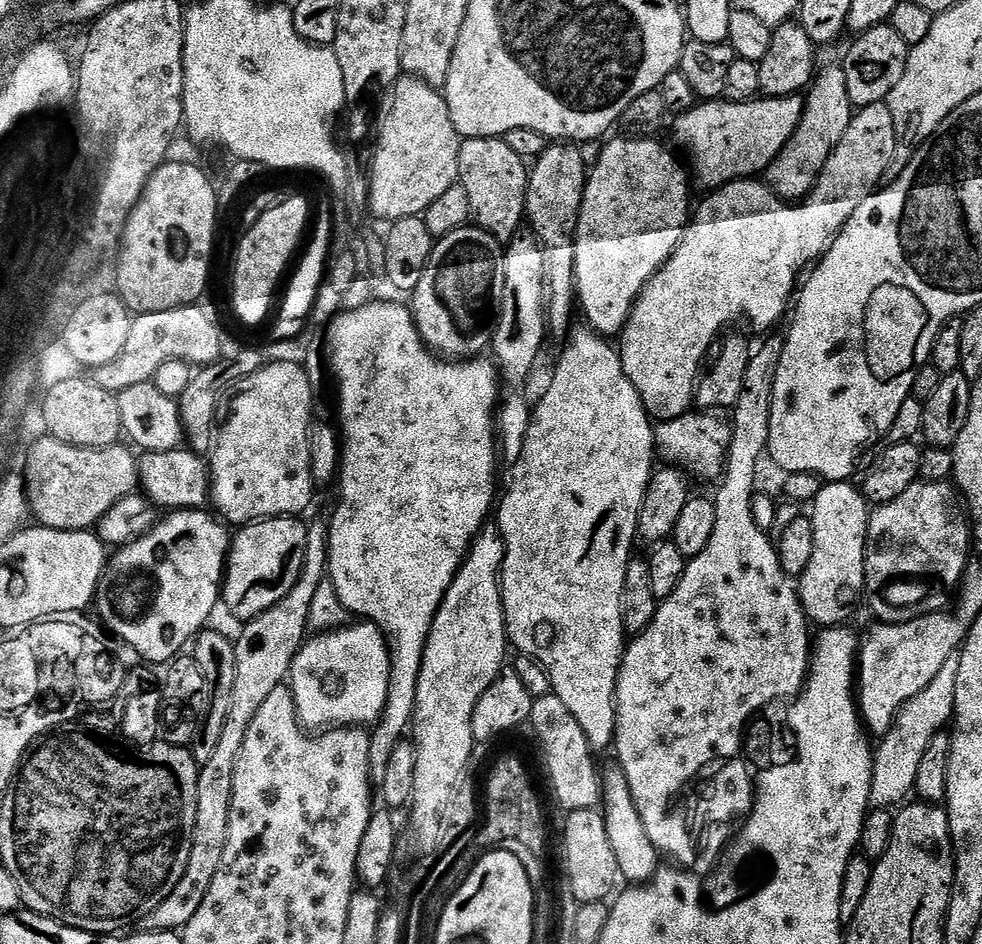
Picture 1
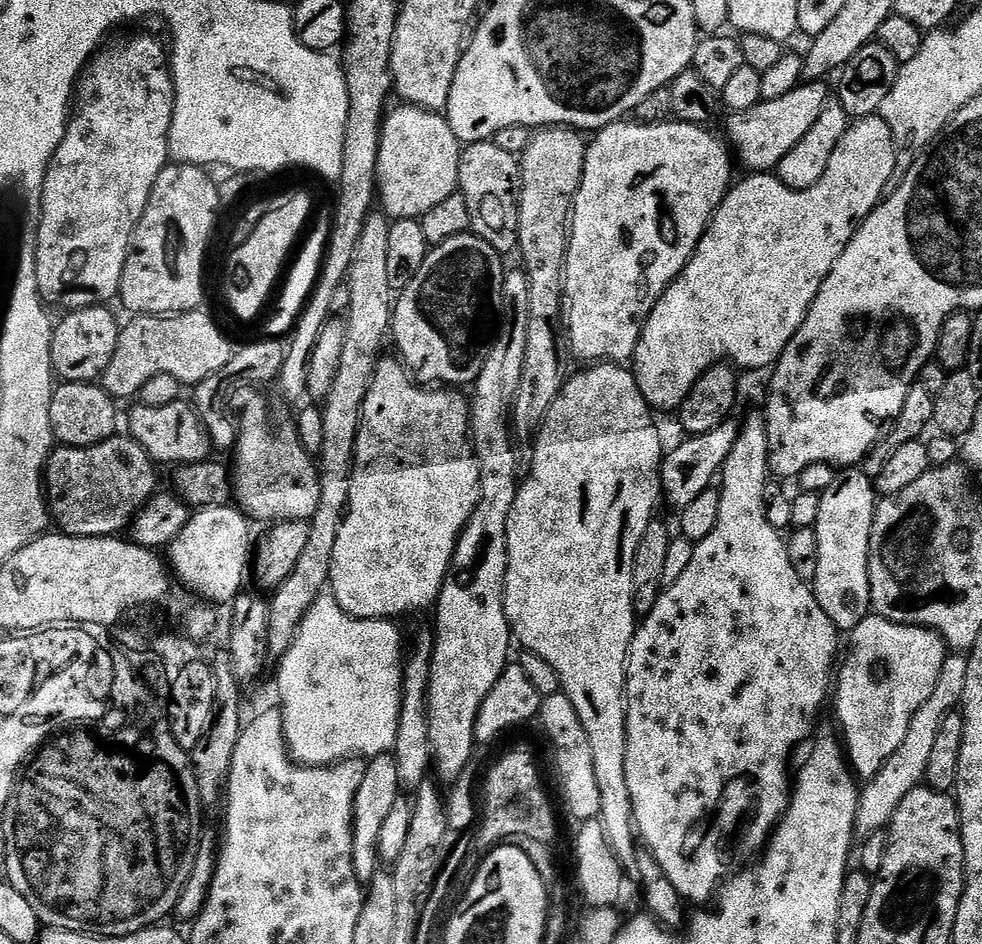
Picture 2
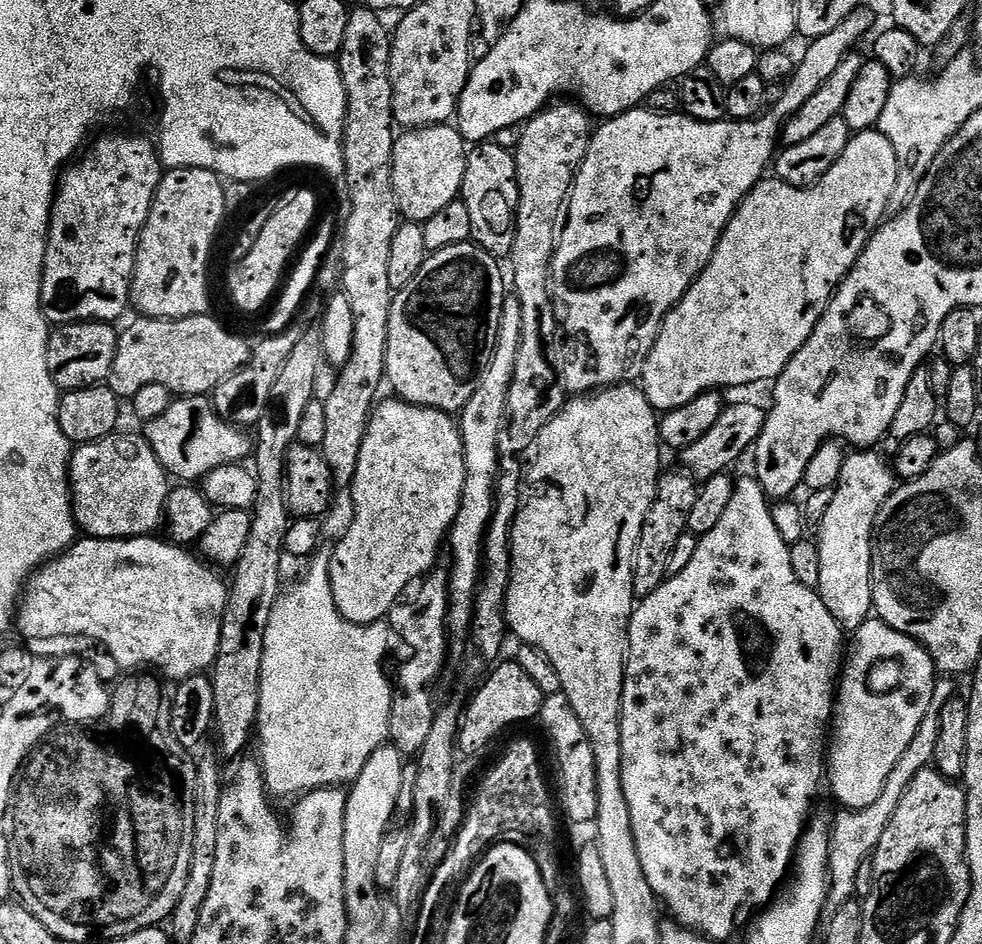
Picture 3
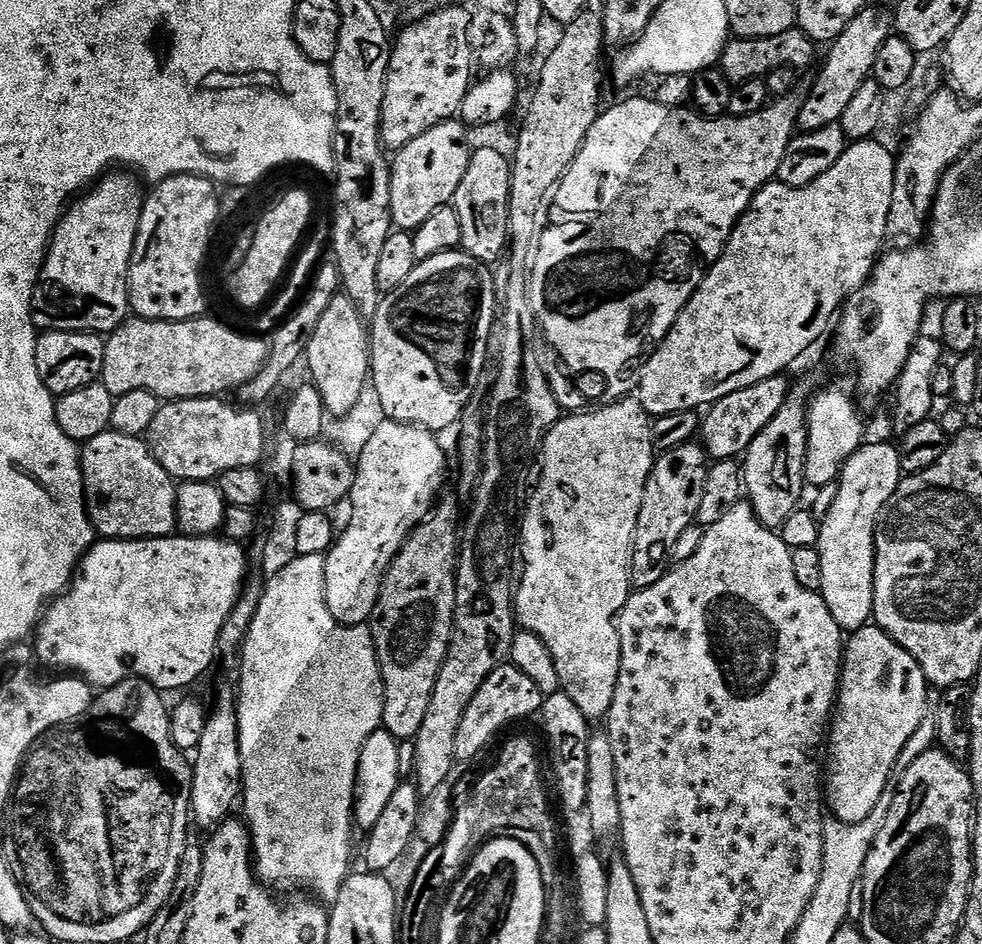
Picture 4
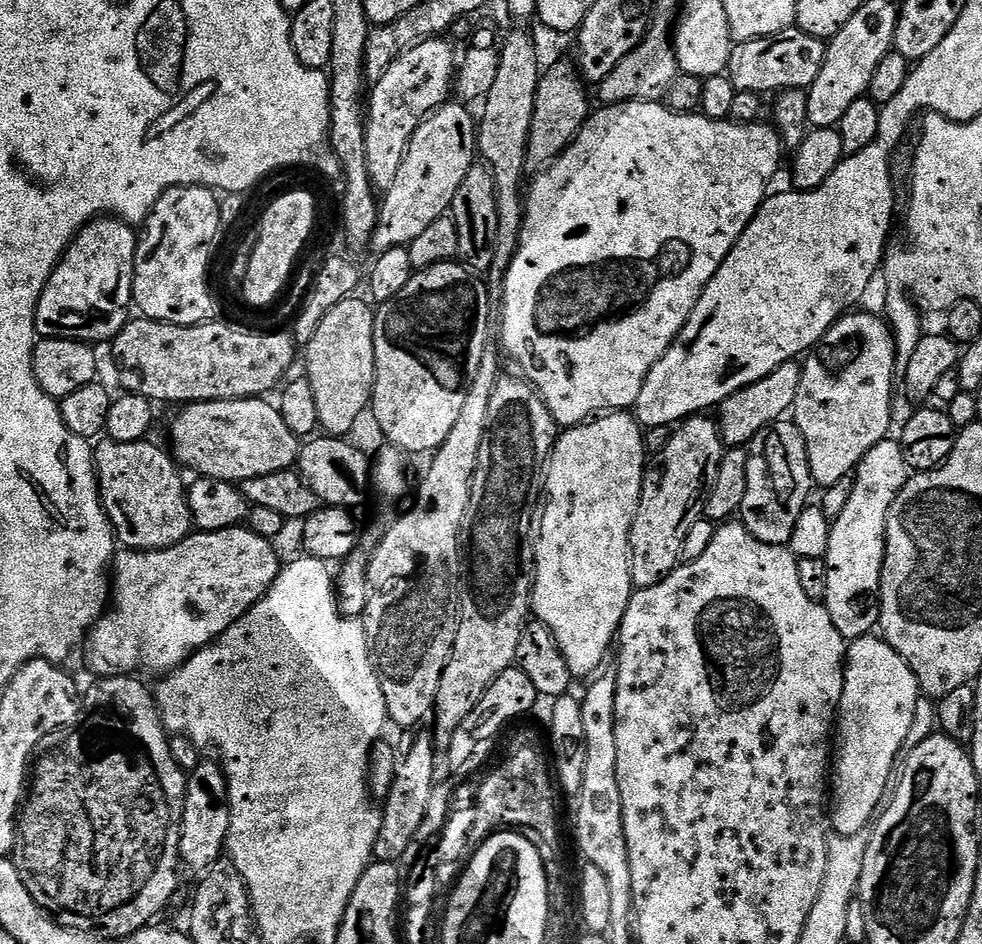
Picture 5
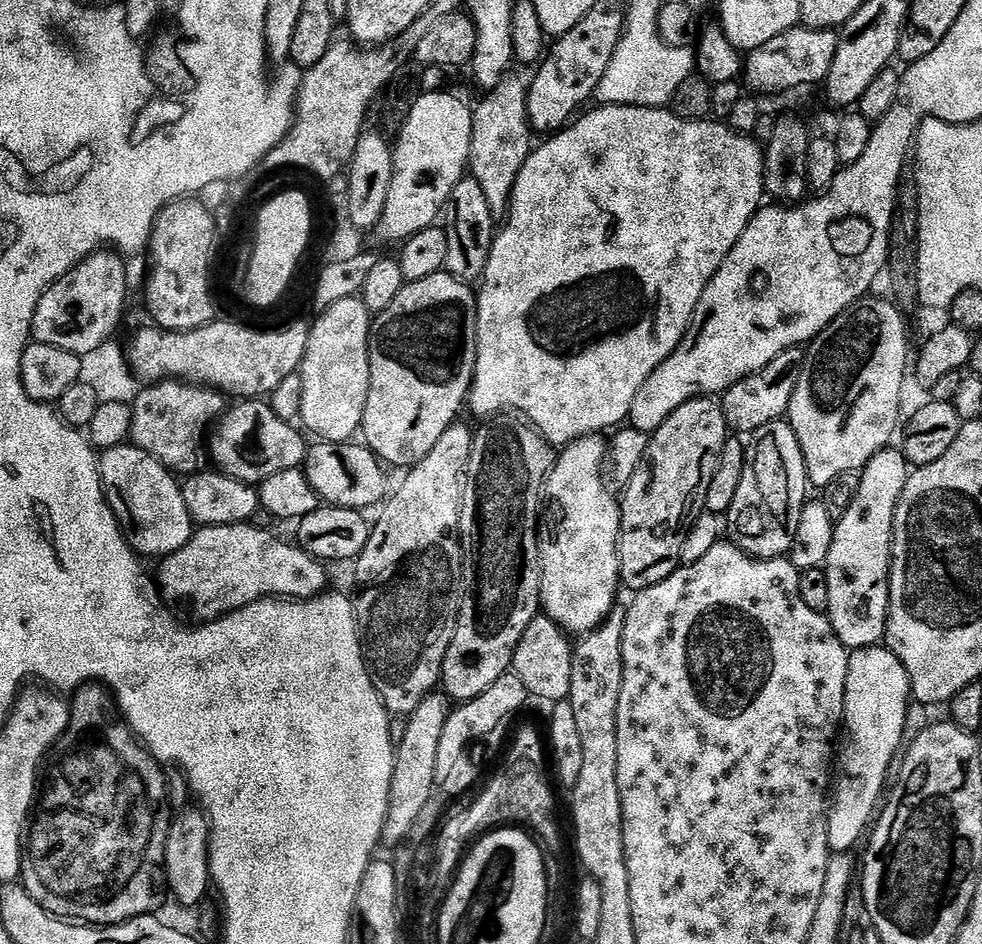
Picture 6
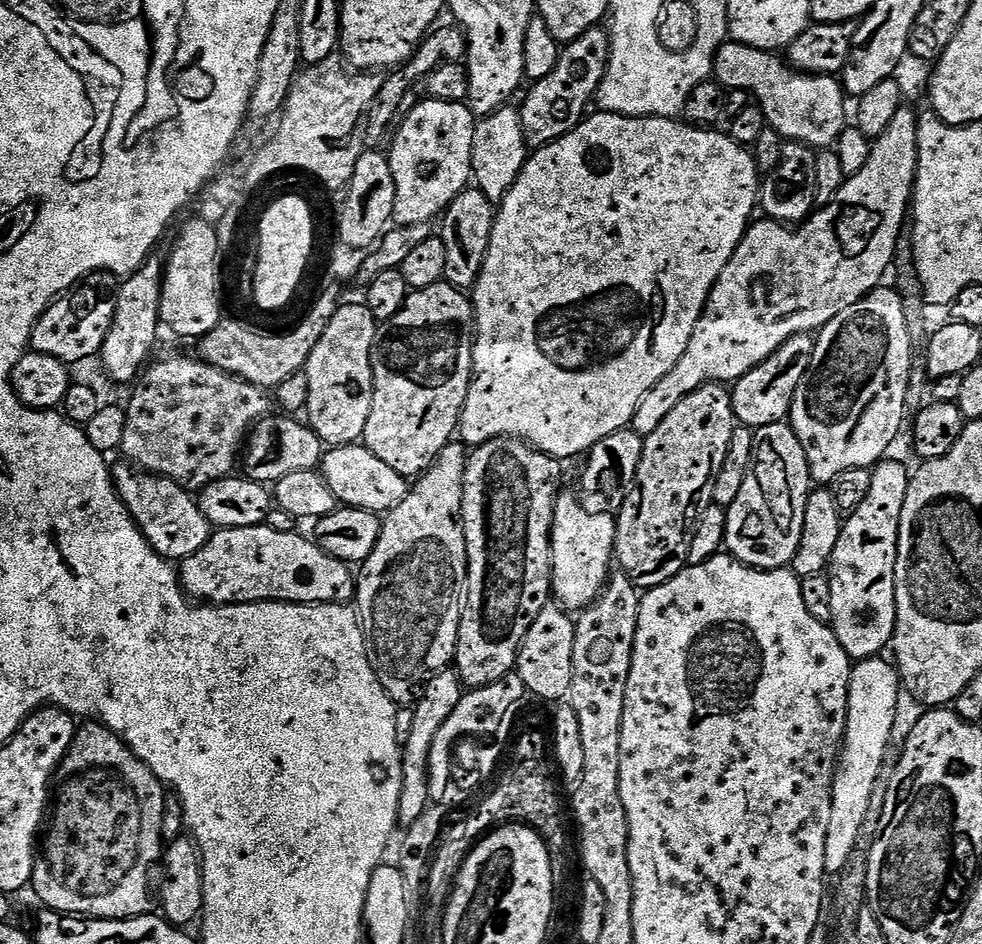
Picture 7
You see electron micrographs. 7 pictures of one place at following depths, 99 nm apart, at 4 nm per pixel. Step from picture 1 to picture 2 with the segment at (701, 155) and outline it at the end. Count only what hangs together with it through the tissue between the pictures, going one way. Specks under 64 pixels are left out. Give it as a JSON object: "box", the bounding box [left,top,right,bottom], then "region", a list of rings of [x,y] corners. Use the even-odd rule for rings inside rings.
{"box":[727,82,830,174],"region":[[[804,82],[782,98],[761,100],[750,110],[731,113],[727,117],[727,139],[740,147],[739,163],[741,160],[748,170],[756,174],[768,174],[775,170],[782,158],[786,158],[786,154],[790,154],[790,150],[806,138],[810,126],[818,122],[818,114],[822,114],[824,107],[830,103],[826,85],[824,82]]]}

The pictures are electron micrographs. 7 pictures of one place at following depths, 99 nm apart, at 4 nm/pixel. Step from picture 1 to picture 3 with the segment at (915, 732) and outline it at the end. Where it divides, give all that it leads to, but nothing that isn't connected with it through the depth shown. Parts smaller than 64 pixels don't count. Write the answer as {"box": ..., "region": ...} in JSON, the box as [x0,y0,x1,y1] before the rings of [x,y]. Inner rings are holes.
{"box":[828,678,954,909],"region":[[[948,678],[937,679],[934,686],[934,698],[930,702],[930,710],[926,718],[922,718],[922,726],[918,726],[918,734],[914,734],[914,742],[906,746],[906,754],[898,758],[894,770],[890,770],[890,778],[886,778],[886,786],[882,786],[882,794],[878,794],[870,806],[855,810],[837,811],[836,821],[830,824],[830,854],[828,855],[828,904],[833,909],[842,906],[847,900],[855,897],[855,879],[861,865],[869,861],[875,852],[882,834],[886,834],[886,826],[890,826],[890,818],[894,810],[902,802],[902,794],[910,786],[910,782],[923,770],[932,764],[934,745],[938,743],[938,718],[942,706],[954,695],[953,681]]]}

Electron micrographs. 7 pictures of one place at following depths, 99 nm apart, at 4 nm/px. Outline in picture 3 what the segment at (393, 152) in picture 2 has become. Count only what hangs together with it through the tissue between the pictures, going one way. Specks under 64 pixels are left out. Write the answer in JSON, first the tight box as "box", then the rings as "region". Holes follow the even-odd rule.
{"box":[392,124,468,222],"region":[[[448,124],[413,128],[403,135],[392,145],[392,181],[396,204],[405,221],[423,222],[434,218],[438,210],[450,206],[450,202],[460,196],[468,161],[466,141],[455,127]]]}

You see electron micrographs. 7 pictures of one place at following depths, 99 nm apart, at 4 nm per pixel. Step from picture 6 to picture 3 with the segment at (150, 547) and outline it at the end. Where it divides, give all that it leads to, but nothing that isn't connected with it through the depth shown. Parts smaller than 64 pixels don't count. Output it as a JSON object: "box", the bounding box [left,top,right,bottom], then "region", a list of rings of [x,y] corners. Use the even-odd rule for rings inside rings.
{"box":[68,434,170,540],"region":[[[121,434],[107,436],[93,444],[81,444],[68,461],[68,482],[72,494],[72,513],[77,529],[84,528],[97,540],[130,540],[133,536],[150,536],[165,519],[165,504],[170,491],[170,477],[158,462],[154,450],[143,438]]]}

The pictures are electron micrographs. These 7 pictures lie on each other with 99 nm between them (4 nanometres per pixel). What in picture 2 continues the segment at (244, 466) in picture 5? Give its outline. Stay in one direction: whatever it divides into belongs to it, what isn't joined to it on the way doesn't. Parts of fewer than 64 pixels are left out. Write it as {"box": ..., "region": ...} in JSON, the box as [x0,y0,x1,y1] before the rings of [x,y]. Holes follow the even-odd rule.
{"box":[127,402,209,466],"region":[[[177,402],[170,406],[146,406],[137,403],[136,409],[128,416],[127,431],[131,439],[138,441],[157,465],[181,466],[209,459],[208,436],[204,433],[205,421],[201,420],[199,412],[191,403],[184,403]]]}

